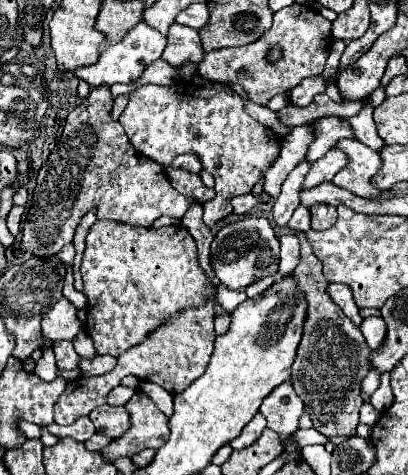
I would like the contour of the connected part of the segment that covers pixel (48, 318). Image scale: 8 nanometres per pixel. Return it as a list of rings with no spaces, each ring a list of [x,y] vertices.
[[[62,298],[54,304],[54,308],[42,318],[42,332],[52,342],[56,340],[74,340],[74,336],[82,330],[82,322],[76,316],[76,306]]]

